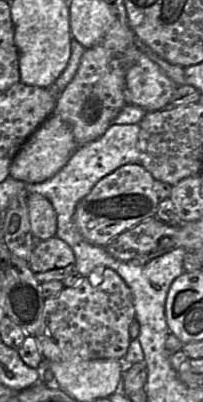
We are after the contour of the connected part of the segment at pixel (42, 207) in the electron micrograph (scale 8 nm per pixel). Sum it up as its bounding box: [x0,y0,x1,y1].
[28,193,57,241]

